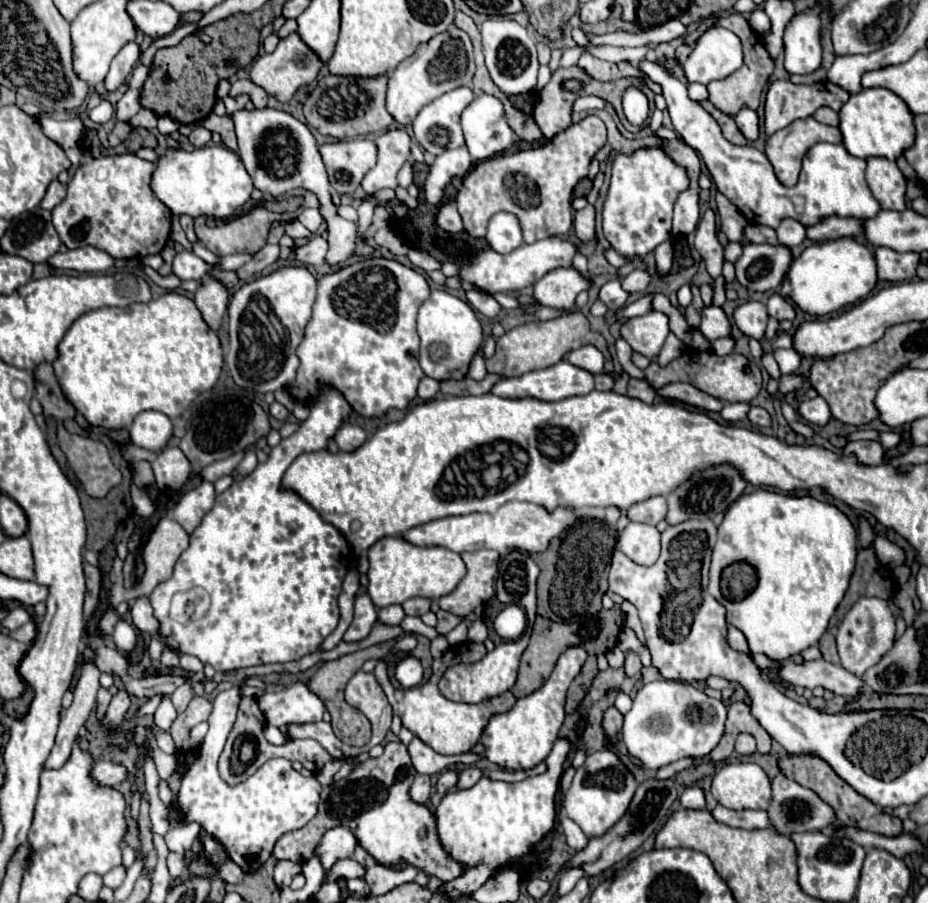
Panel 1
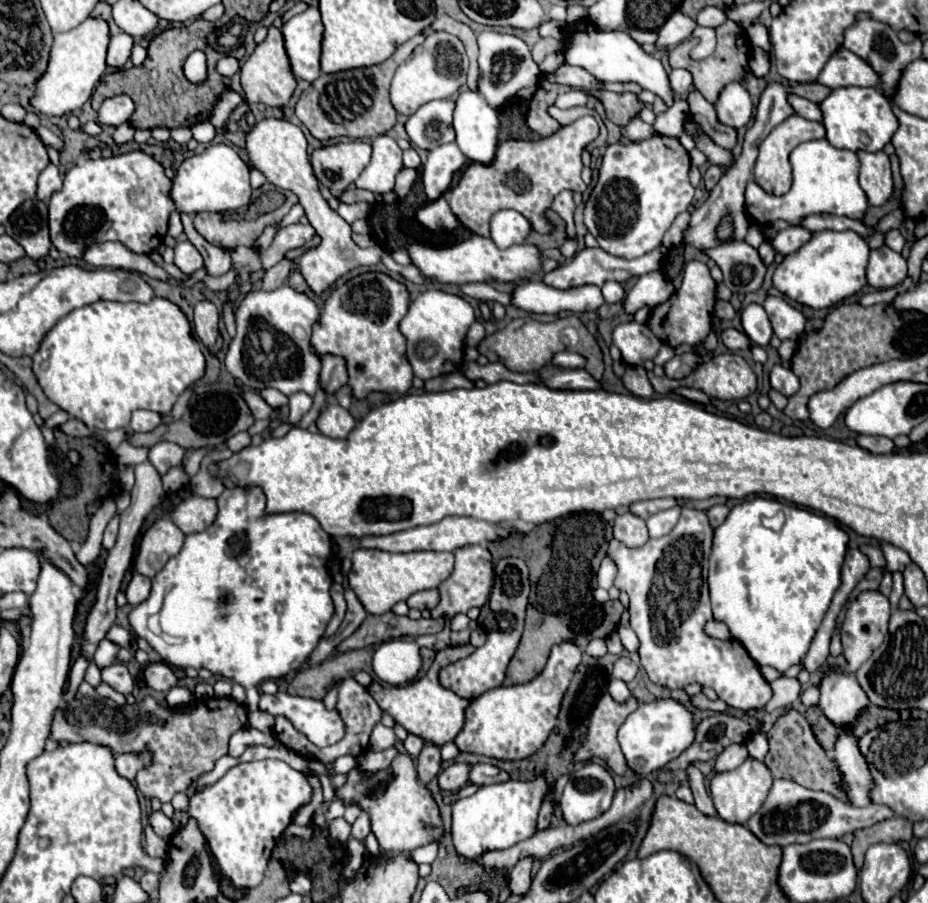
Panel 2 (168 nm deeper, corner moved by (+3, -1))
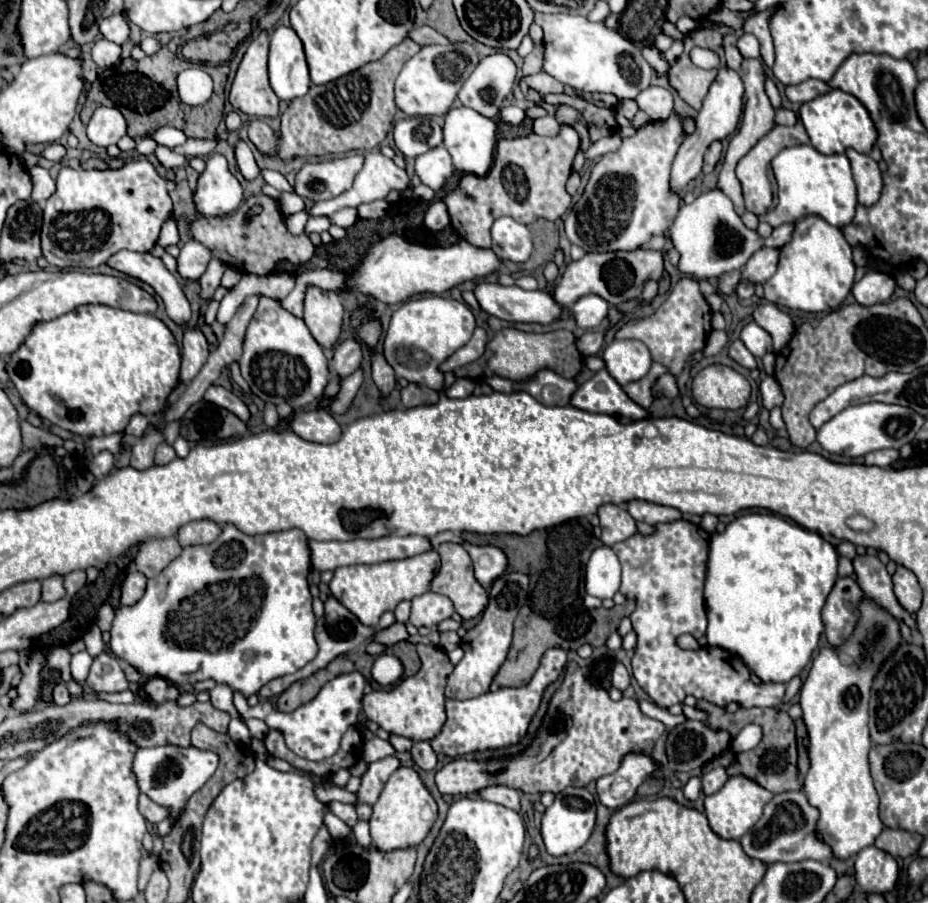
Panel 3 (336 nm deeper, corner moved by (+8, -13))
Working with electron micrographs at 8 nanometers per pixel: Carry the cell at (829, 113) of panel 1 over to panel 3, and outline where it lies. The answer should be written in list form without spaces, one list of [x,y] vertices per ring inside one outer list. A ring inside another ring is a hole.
[[[781,108],[781,110],[775,112],[775,120],[773,122],[775,124],[783,124],[783,126],[795,126],[797,124],[797,116],[795,116],[795,112],[791,112],[787,108]]]

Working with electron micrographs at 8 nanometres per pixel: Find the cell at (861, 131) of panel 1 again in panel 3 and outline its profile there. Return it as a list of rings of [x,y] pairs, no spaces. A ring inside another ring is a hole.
[[[829,90],[805,102],[799,108],[799,120],[809,134],[811,146],[821,154],[843,154],[847,148],[855,148],[857,152],[867,154],[875,144],[877,132],[871,124],[871,116],[867,116],[867,110],[863,104],[859,104],[859,100],[855,100],[855,96],[841,90]]]

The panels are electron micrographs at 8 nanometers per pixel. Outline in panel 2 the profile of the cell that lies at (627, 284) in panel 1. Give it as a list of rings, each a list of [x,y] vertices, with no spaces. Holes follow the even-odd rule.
[[[608,282],[608,284],[604,284],[604,286],[602,286],[602,292],[604,292],[604,300],[606,300],[608,304],[622,302],[624,296],[626,296],[626,292],[624,292],[624,288],[622,288],[620,282]]]

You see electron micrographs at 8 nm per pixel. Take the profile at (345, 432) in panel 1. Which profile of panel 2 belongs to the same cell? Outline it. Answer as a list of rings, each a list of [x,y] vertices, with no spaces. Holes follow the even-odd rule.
[[[330,402],[318,416],[316,420],[318,430],[324,436],[332,436],[332,438],[344,438],[348,436],[348,432],[352,432],[352,428],[356,426],[354,418],[350,416],[348,410],[344,410],[338,402]]]

